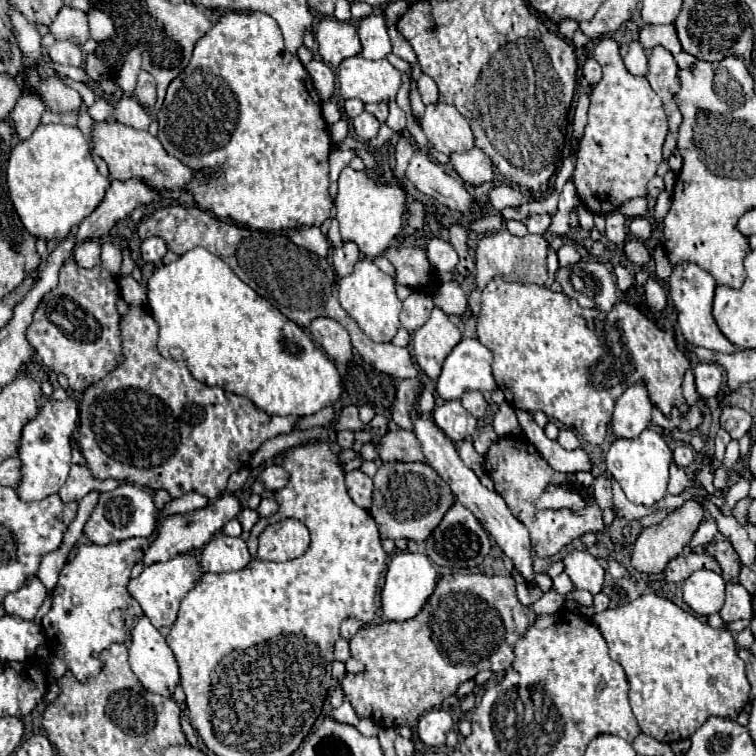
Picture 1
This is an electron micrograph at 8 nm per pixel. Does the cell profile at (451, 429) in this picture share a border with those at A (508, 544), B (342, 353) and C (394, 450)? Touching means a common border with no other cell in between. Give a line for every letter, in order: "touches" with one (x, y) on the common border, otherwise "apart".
A: touches (443, 432)
B: apart
C: apart

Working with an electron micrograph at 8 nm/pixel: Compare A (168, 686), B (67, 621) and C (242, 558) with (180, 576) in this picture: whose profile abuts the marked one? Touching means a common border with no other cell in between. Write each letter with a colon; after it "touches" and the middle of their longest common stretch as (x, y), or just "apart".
A: touches (151, 622)
B: touches (134, 598)
C: touches (199, 564)

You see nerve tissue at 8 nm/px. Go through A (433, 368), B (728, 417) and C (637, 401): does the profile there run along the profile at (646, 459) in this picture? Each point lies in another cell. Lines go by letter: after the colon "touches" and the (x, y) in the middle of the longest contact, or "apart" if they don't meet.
A: apart
B: apart
C: touches (636, 437)

